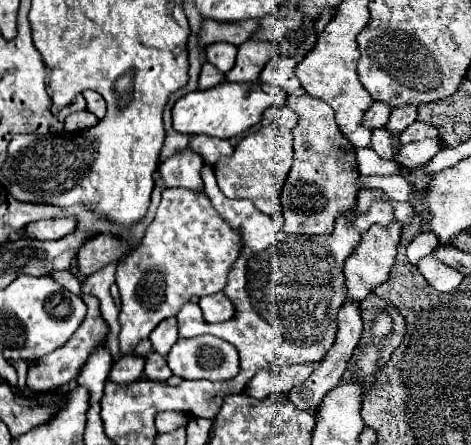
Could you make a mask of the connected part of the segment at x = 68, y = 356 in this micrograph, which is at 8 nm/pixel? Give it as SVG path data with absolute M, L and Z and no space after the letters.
M82 295L86 307L88 307L88 313L86 313L86 319L82 321L80 329L76 329L72 341L68 341L68 345L62 345L60 349L56 349L56 353L50 353L48 357L40 357L38 359L38 365L28 369L28 379L26 379L26 391L30 393L52 393L56 389L60 389L62 385L74 381L76 373L80 371L80 367L84 365L86 357L92 353L92 349L96 349L104 339L106 339L106 333L108 333L108 327L104 323L104 319L100 317L100 311L98 311L98 299L92 297L92 295Z

